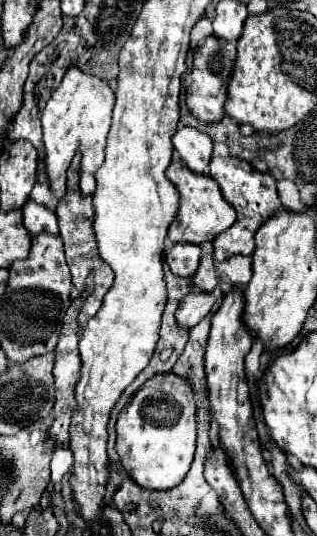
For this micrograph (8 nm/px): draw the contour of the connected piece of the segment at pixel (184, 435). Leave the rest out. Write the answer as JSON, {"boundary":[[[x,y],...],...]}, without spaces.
{"boundary":[[[174,373],[148,379],[116,421],[116,451],[128,475],[144,489],[176,487],[188,473],[196,447],[196,403],[190,383]]]}

